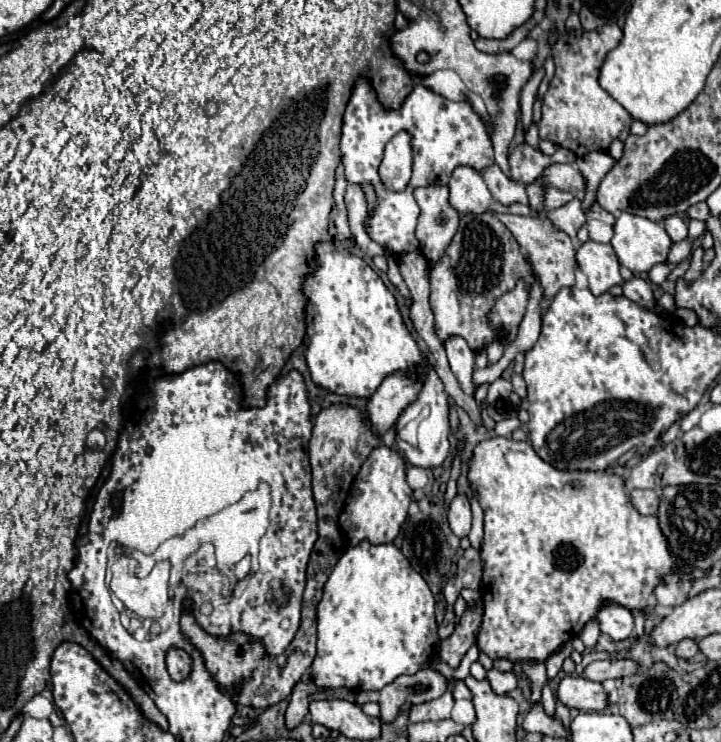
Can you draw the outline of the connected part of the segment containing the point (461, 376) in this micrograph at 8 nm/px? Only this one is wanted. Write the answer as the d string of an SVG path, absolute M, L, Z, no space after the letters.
M450 335L444 339L444 349L448 353L448 361L452 367L452 373L456 375L462 391L466 395L474 395L476 387L472 383L472 371L474 371L474 351L468 347L468 343L458 337Z

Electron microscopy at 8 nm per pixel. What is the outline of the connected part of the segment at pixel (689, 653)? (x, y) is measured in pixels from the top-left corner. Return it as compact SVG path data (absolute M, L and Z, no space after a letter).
M682 639L682 641L676 645L676 649L674 649L676 657L682 657L682 659L694 657L696 651L698 651L698 641L688 641L688 639Z

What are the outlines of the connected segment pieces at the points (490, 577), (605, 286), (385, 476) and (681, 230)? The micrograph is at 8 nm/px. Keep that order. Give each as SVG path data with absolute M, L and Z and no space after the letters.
M496 435L496 437L490 437L490 439L476 445L474 457L470 461L468 479L472 483L472 489L478 493L478 501L484 509L484 519L486 519L484 541L480 547L480 559L484 565L484 577L482 577L482 587L480 587L480 593L484 599L484 617L482 617L482 627L478 631L478 643L476 645L490 659L502 659L504 657L512 663L516 663L516 661L522 663L524 673L532 681L532 701L540 701L540 691L542 691L542 685L546 683L546 659L552 653L560 651L564 647L564 643L568 643L568 639L578 637L580 631L584 629L584 625L592 619L596 619L598 611L604 605L616 603L616 605L622 605L630 611L636 609L640 613L646 613L646 609L652 603L654 589L658 587L660 579L664 579L670 573L678 573L678 575L692 573L692 567L686 563L686 559L682 559L670 551L668 537L660 531L658 517L656 515L640 515L630 501L630 493L626 491L624 477L620 477L612 471L560 471L560 469L548 465L546 461L542 461L528 441L514 441L510 437L498 437Z
M586 241L578 251L576 259L580 263L580 271L588 277L590 291L594 295L606 293L614 285L622 285L624 279L620 275L620 263L610 243L594 243Z
M378 445L360 467L356 481L352 483L348 503L340 513L342 531L348 537L348 543L356 545L356 541L364 539L372 541L374 545L392 543L394 537L400 533L402 523L408 517L410 501L412 501L412 489L406 483L406 469L402 455L396 449Z
M668 217L666 231L674 243L680 243L688 237L688 225L684 221L680 221L680 217Z

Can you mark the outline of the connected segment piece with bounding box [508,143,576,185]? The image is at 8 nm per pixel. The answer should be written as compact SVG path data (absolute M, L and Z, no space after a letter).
M520 143L510 155L508 155L508 161L510 161L510 173L512 173L512 179L522 183L522 185L530 185L534 183L542 173L544 169L548 169L552 163L574 163L576 161L576 155L568 149L562 149L558 147L554 155L544 155L540 153L538 149L534 149L532 145L528 143Z

